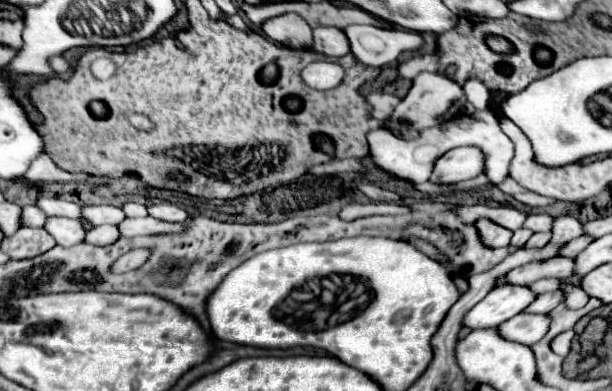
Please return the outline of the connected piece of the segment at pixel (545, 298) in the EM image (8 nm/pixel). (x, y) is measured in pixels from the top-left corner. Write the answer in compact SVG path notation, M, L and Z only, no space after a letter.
M558 288L556 292L546 292L546 294L540 294L532 304L530 304L530 310L526 312L534 312L534 314L548 314L550 310L554 310L554 306L558 306L560 302L564 302L566 294L562 288Z

